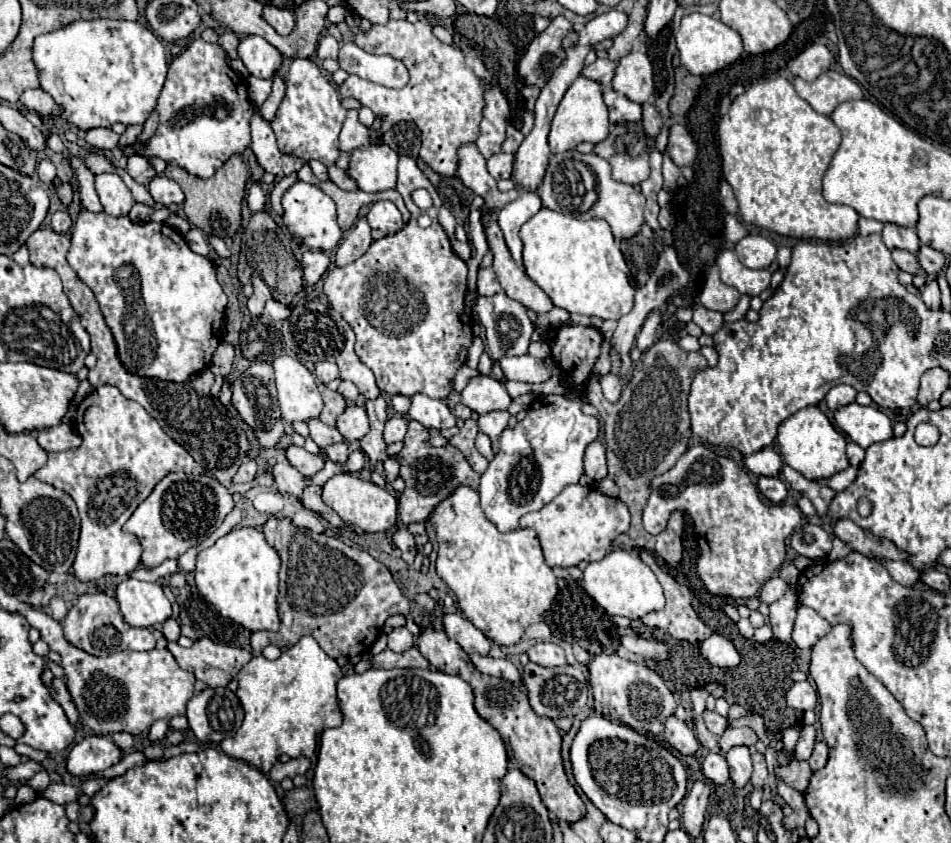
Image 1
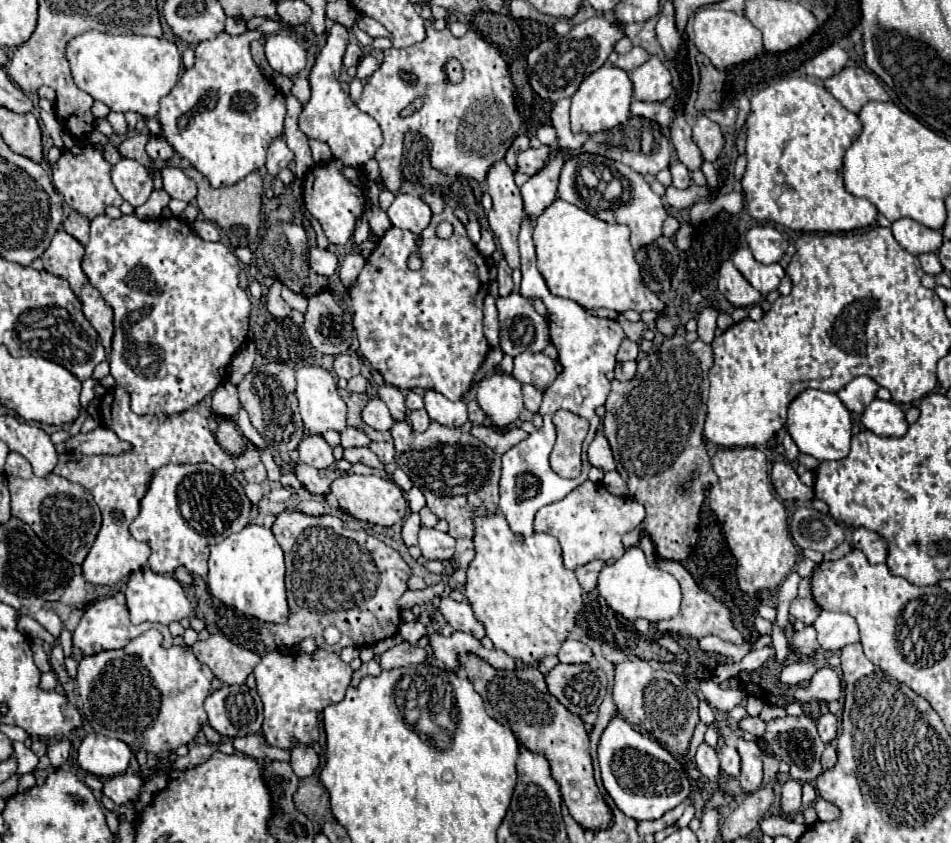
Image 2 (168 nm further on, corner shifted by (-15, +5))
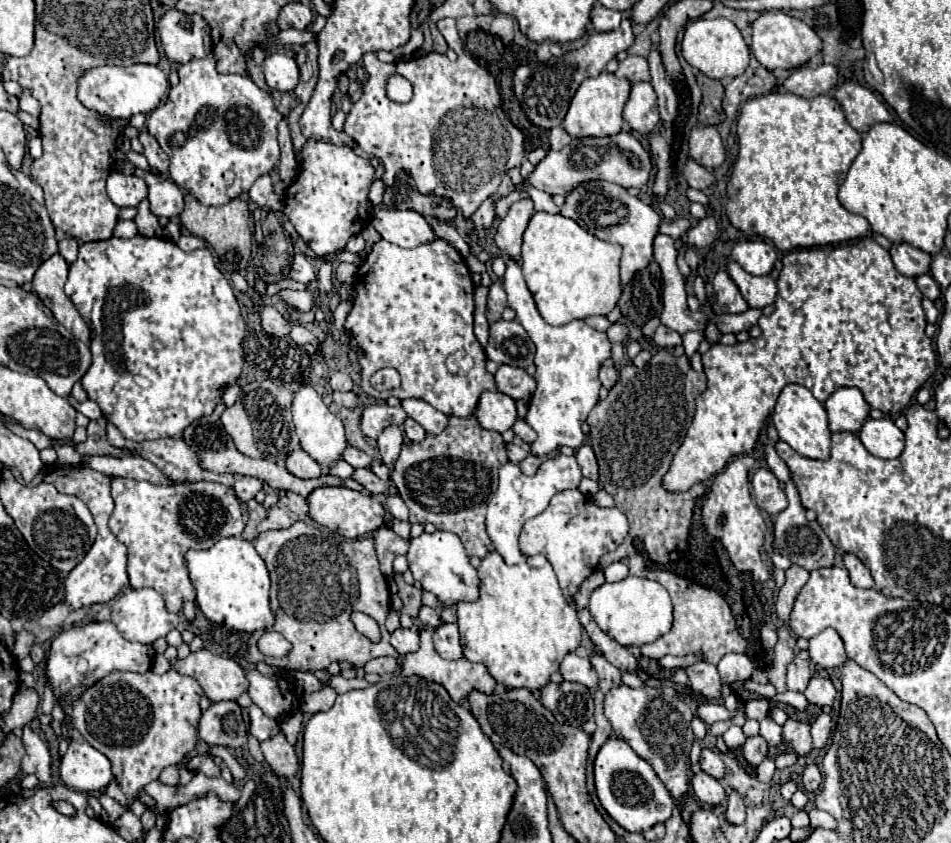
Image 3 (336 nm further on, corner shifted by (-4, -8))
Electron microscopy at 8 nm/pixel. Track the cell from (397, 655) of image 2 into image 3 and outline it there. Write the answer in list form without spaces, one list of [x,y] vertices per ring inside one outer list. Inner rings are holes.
[[[375,658],[365,664],[367,674],[379,674],[379,676],[393,676],[399,670],[399,660],[395,658]]]

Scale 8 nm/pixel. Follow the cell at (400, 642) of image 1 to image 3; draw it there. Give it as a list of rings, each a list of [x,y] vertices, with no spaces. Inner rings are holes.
[[[399,628],[391,634],[391,646],[401,654],[409,654],[409,652],[417,652],[419,648],[419,632],[409,630],[409,628]]]

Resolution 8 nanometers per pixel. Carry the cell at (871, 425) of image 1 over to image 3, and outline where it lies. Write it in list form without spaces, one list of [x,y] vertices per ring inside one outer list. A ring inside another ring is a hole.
[[[867,418],[859,432],[859,438],[873,456],[883,460],[899,458],[905,446],[905,436],[891,418]]]

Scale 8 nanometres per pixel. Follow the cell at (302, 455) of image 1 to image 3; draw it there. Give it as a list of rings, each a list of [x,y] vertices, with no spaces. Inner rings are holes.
[[[301,448],[299,450],[293,450],[287,458],[287,470],[297,476],[297,478],[319,478],[323,472],[321,472],[321,466],[317,464],[317,460],[313,460],[307,452],[303,452]]]

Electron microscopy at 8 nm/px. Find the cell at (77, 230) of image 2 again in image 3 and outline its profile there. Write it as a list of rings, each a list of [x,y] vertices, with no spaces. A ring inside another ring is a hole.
[[[63,238],[63,240],[59,240],[59,254],[69,264],[73,264],[77,260],[77,250],[79,250],[79,242],[75,238]]]

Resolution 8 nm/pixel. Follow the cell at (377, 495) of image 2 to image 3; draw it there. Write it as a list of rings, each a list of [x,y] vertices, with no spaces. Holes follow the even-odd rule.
[[[343,486],[313,490],[309,494],[309,516],[317,524],[329,528],[331,532],[343,538],[361,538],[361,536],[373,534],[377,528],[385,524],[385,508],[381,502],[377,502],[373,496],[365,492],[355,492]]]

